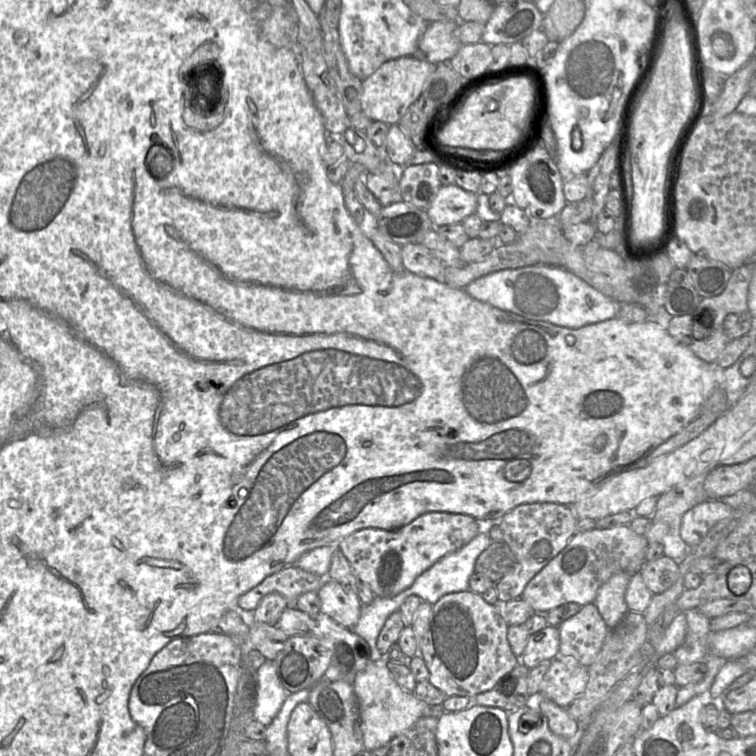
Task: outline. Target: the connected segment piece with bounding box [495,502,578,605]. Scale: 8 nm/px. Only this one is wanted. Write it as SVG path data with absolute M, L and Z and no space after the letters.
M553 502L524 503L502 517L499 527L503 533L503 542L512 550L515 565L495 584L499 605L521 598L529 581L566 547L576 533L577 522L569 505Z

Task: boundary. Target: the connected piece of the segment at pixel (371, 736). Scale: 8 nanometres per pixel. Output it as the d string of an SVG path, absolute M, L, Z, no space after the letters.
M371 661L358 672L353 684L359 707L359 718L366 752L371 752L412 726L425 716L428 707L414 692L402 689L391 676L385 661Z

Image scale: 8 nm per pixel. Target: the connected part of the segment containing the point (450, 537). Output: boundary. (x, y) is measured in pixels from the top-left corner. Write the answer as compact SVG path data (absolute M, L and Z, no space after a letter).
M428 512L397 530L358 530L341 539L337 547L347 558L358 580L368 584L376 597L391 598L409 588L437 561L464 547L479 532L478 521L473 516Z

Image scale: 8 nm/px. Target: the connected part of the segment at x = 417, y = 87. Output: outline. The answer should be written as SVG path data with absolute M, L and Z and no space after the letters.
M412 56L400 57L383 63L362 81L361 111L372 121L388 125L398 124L408 108L419 98L437 65Z

